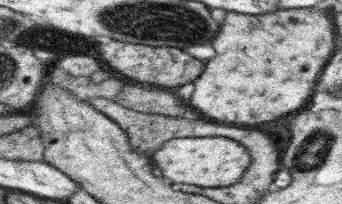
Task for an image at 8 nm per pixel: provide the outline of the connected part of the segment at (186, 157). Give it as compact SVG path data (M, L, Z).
M185 137L170 139L149 154L153 167L159 167L172 183L187 183L197 187L227 187L237 183L247 165L249 152L243 145L225 137Z

